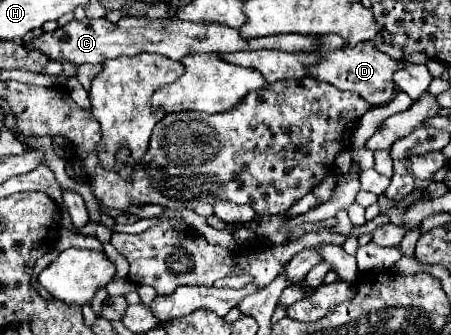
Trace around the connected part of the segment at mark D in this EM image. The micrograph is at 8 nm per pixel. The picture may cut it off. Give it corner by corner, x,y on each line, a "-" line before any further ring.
325,36
325,42
317,54
321,56
321,62
311,66
309,70
311,76
331,82
339,90
353,90
361,98
365,98
371,106
385,106
387,102
391,102
397,90
393,82
393,74
395,70
401,70
403,62
389,58
387,54
377,50
373,42
359,42
351,48
339,36

